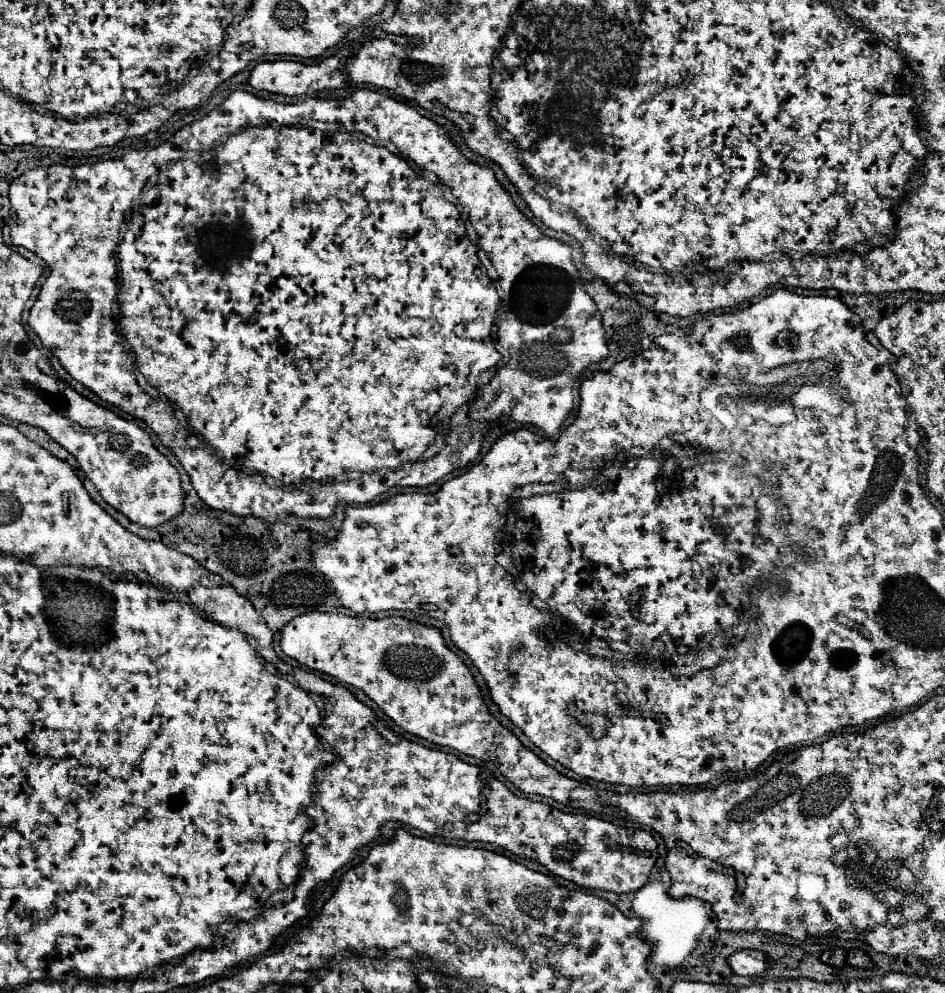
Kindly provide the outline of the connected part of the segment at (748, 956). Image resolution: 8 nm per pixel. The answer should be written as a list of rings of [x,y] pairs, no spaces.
[[[741,949],[741,951],[737,951],[729,957],[729,965],[731,965],[733,973],[737,973],[737,975],[755,977],[755,975],[761,975],[767,969],[769,961],[767,961],[765,953],[761,953],[761,951]]]

